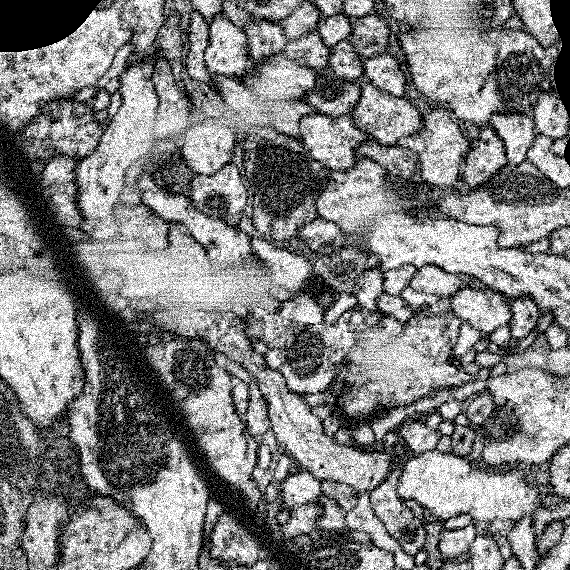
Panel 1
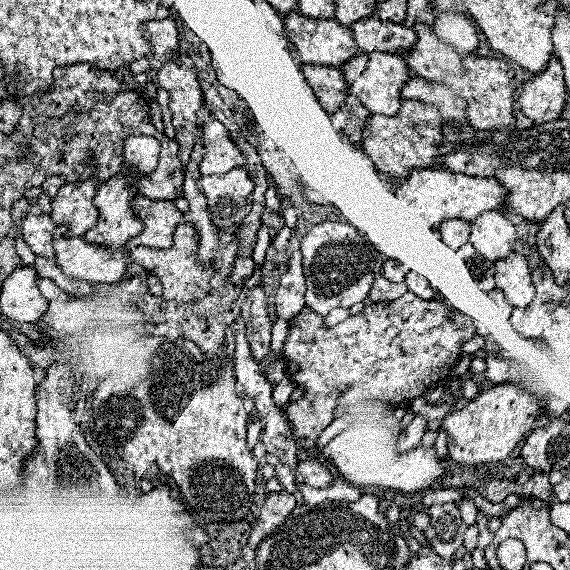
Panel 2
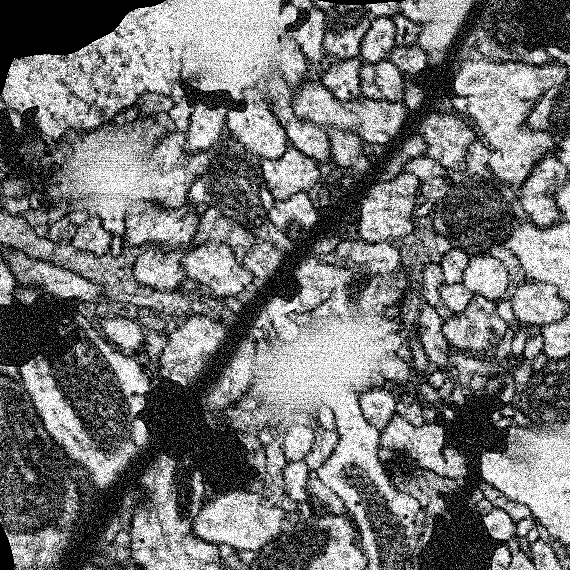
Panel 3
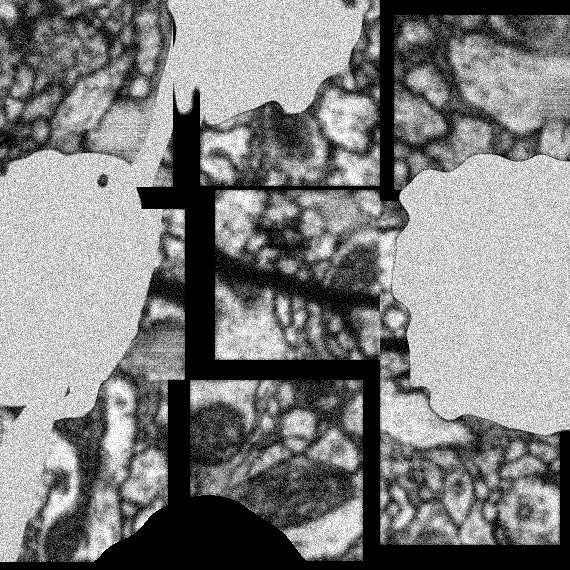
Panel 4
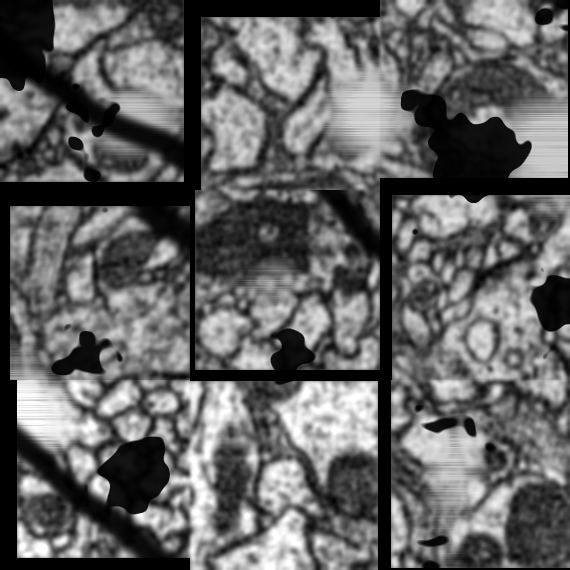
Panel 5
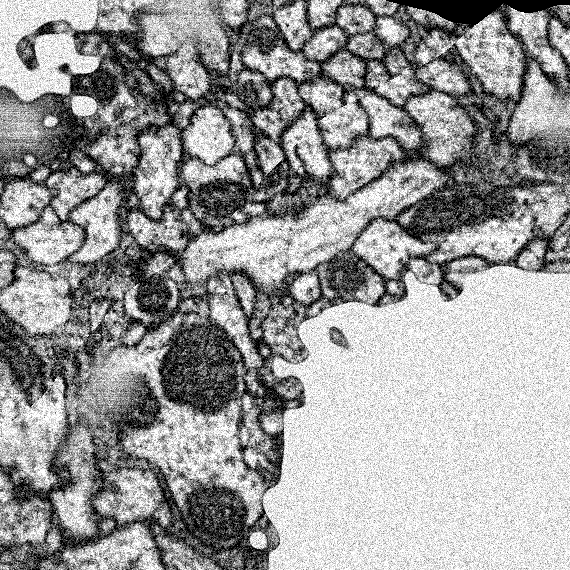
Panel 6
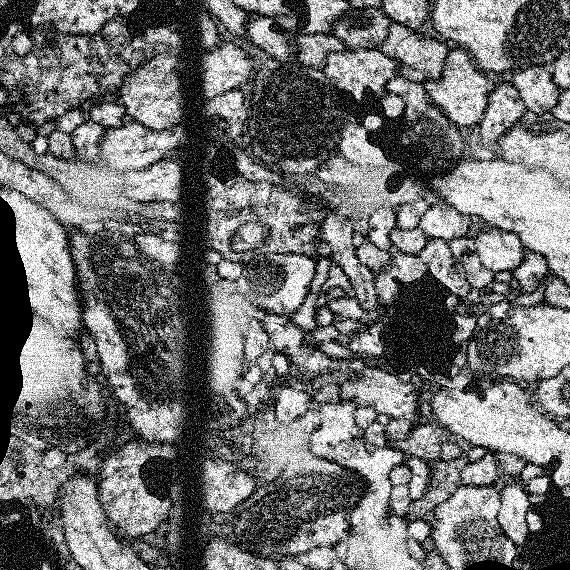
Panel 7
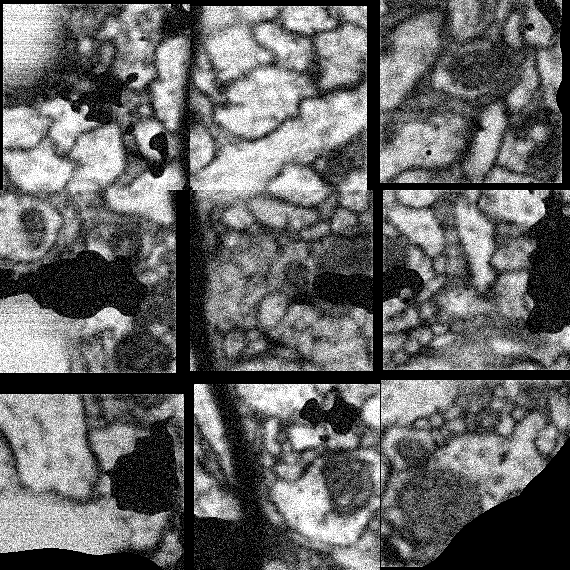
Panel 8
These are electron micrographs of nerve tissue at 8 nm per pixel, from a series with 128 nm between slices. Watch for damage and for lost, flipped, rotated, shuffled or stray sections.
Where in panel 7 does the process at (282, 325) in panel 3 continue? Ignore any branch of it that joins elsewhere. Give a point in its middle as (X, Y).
(231, 271)

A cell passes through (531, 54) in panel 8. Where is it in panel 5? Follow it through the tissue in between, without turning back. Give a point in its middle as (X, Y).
(70, 2)

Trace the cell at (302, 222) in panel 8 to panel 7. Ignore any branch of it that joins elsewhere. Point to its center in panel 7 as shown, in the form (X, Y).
(277, 282)

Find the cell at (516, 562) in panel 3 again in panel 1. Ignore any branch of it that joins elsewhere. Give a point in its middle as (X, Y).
(487, 555)

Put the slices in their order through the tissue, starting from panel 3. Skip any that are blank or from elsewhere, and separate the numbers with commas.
3, 7, 1, 4, 2, 5, 6, 8

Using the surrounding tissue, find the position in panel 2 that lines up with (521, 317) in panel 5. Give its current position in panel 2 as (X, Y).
(542, 535)

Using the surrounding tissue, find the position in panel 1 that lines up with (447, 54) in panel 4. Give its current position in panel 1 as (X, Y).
(393, 42)

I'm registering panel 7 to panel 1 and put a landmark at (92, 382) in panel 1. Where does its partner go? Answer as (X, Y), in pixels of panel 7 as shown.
(123, 330)

